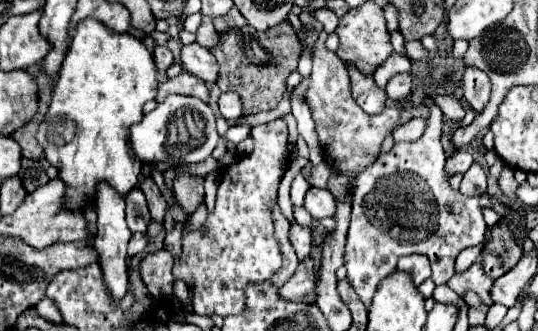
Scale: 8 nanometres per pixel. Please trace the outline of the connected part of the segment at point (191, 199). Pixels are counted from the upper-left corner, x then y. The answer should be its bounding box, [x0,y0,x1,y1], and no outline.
[174,174,204,214]

